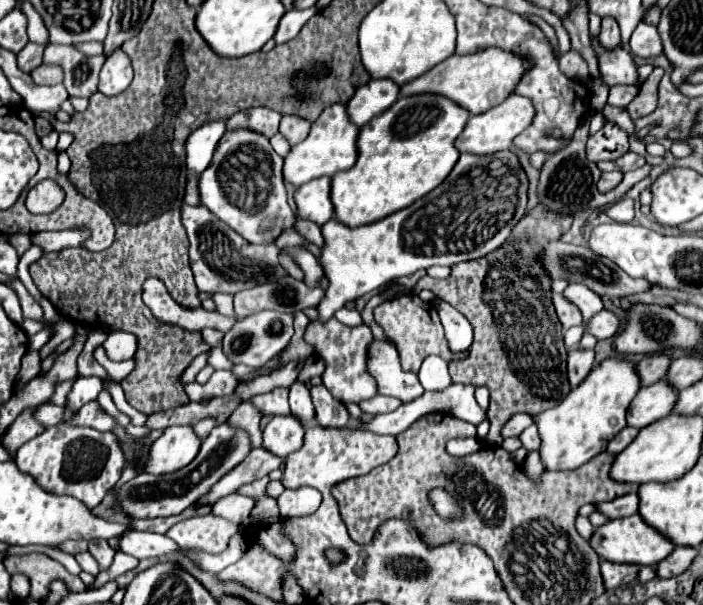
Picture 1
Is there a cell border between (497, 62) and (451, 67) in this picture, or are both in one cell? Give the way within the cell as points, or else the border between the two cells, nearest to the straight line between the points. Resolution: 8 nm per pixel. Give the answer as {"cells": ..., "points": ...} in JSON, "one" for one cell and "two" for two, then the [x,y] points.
{"cells":"one","points":[[473,71]]}

